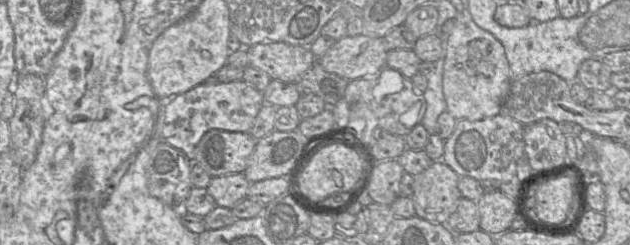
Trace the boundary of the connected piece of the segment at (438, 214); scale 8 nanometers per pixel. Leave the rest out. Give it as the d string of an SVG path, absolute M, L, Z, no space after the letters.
M442 159L433 161L426 170L414 175L411 197L414 201L416 216L433 223L444 223L462 197L458 189L459 177Z

